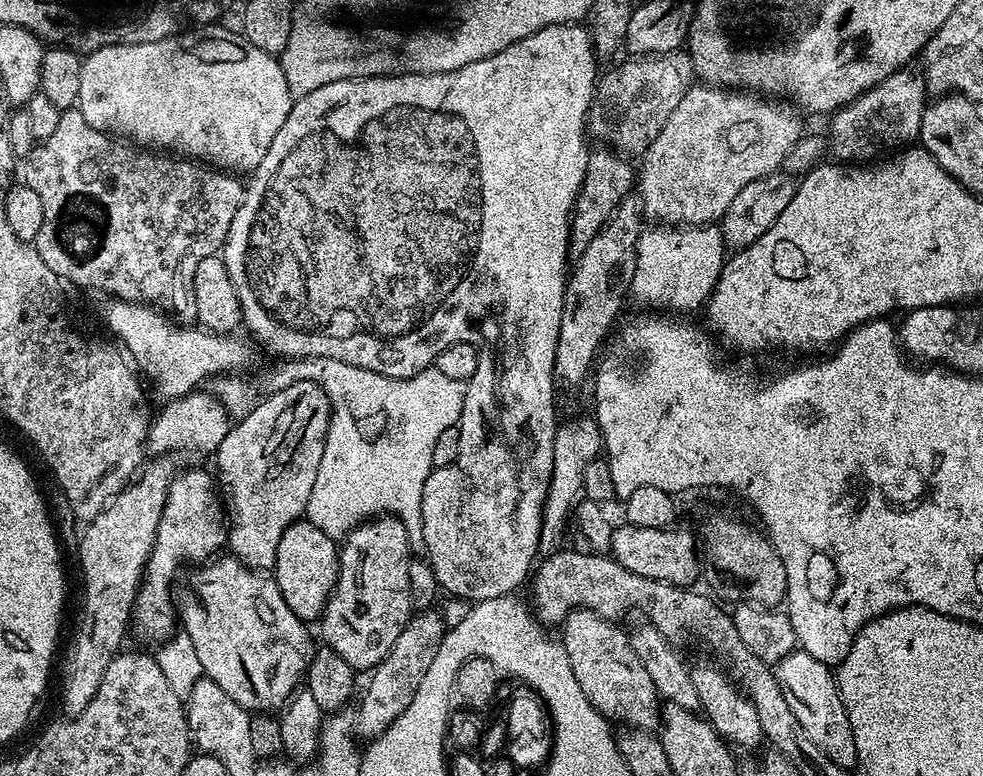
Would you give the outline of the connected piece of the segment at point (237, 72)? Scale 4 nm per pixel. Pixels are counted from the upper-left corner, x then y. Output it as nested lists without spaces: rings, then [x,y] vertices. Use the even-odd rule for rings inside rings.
[[[220,26],[205,27],[197,36],[177,34],[158,42],[111,44],[96,52],[87,53],[83,57],[82,87],[78,89],[78,107],[82,118],[86,118],[86,122],[90,122],[94,130],[102,130],[113,137],[123,138],[133,145],[143,146],[148,150],[163,150],[165,153],[175,154],[177,157],[187,158],[229,174],[252,173],[260,165],[262,158],[266,158],[266,150],[270,150],[270,142],[274,142],[274,134],[282,130],[282,122],[286,122],[290,114],[294,97],[277,57],[266,54],[266,50],[258,50],[258,46],[250,46],[250,42],[245,40],[239,31],[227,32],[224,28],[216,27]]]

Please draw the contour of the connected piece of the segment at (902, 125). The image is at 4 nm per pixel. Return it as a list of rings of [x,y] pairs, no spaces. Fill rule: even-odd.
[[[912,70],[891,74],[856,100],[843,104],[831,113],[832,125],[826,135],[826,148],[840,162],[868,162],[879,152],[891,153],[911,145],[919,137],[922,114],[926,107],[926,85]],[[912,140],[912,141],[911,141]],[[892,148],[892,149],[891,149]],[[872,156],[872,157],[871,157]]]

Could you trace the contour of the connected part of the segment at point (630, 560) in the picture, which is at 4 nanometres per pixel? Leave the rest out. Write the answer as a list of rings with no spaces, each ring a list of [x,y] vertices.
[[[627,522],[613,527],[610,555],[617,560],[630,574],[642,574],[642,578],[658,580],[662,584],[692,586],[698,580],[702,564],[698,559],[698,540],[681,526],[670,528],[651,528],[650,526],[634,526]]]

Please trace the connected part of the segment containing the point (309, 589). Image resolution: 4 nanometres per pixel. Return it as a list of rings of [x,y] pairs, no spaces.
[[[306,518],[295,520],[282,534],[278,542],[274,579],[278,590],[282,590],[282,598],[286,598],[286,606],[294,610],[294,614],[305,622],[319,621],[328,605],[328,599],[338,578],[340,569],[340,553],[333,537],[322,534],[318,526],[314,526]]]

